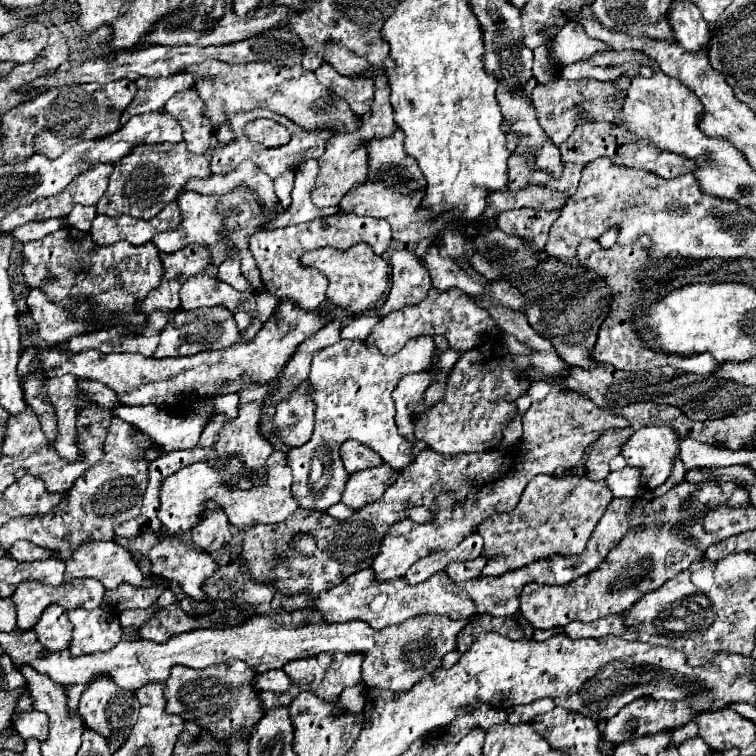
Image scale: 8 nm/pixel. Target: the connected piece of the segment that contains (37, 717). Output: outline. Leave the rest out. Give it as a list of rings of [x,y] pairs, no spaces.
[[[30,711],[30,713],[14,713],[14,727],[16,731],[24,737],[36,737],[38,741],[44,741],[48,737],[48,715],[40,711]]]

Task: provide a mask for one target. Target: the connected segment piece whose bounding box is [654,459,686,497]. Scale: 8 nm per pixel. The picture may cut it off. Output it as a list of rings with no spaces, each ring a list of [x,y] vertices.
[[[680,459],[680,461],[678,461],[678,469],[672,471],[672,475],[666,479],[664,485],[660,485],[660,487],[654,489],[654,495],[656,495],[656,497],[658,497],[658,495],[664,495],[664,493],[668,493],[672,487],[680,485],[680,483],[684,481],[684,473],[686,473],[686,467],[684,467],[684,463],[682,463],[682,459]]]

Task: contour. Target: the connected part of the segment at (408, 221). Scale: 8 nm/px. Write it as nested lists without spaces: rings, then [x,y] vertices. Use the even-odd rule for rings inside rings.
[[[398,129],[390,137],[370,141],[368,153],[370,153],[368,183],[352,189],[342,199],[342,211],[386,219],[392,225],[394,241],[398,241],[402,245],[416,245],[420,239],[436,235],[448,221],[448,215],[436,215],[436,213],[420,207],[420,203],[424,199],[426,181],[422,177],[422,171],[420,171],[416,159],[412,159],[404,151],[404,133]]]

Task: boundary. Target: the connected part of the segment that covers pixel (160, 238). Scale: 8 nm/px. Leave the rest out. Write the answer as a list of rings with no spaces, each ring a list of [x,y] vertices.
[[[236,189],[236,191],[226,193],[226,195],[200,195],[200,193],[194,193],[194,191],[184,191],[178,199],[178,207],[182,211],[180,227],[174,229],[174,231],[164,231],[164,233],[156,235],[152,239],[152,243],[164,253],[180,251],[184,245],[190,245],[190,243],[206,245],[211,254],[211,263],[219,266],[226,257],[227,246],[224,239],[230,239],[234,243],[238,255],[240,255],[242,273],[252,283],[252,287],[256,287],[260,291],[262,289],[260,269],[256,267],[256,261],[252,259],[252,253],[248,251],[248,235],[260,229],[260,221],[266,221],[270,217],[276,217],[278,213],[282,213],[282,207],[278,205],[272,213],[266,213],[258,205],[254,193],[250,193],[246,189]]]

